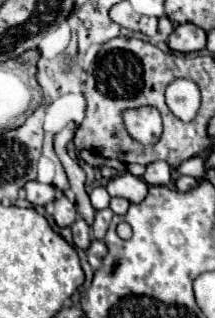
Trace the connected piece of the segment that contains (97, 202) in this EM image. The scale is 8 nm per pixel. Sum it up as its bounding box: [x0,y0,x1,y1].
[89,186,111,210]

